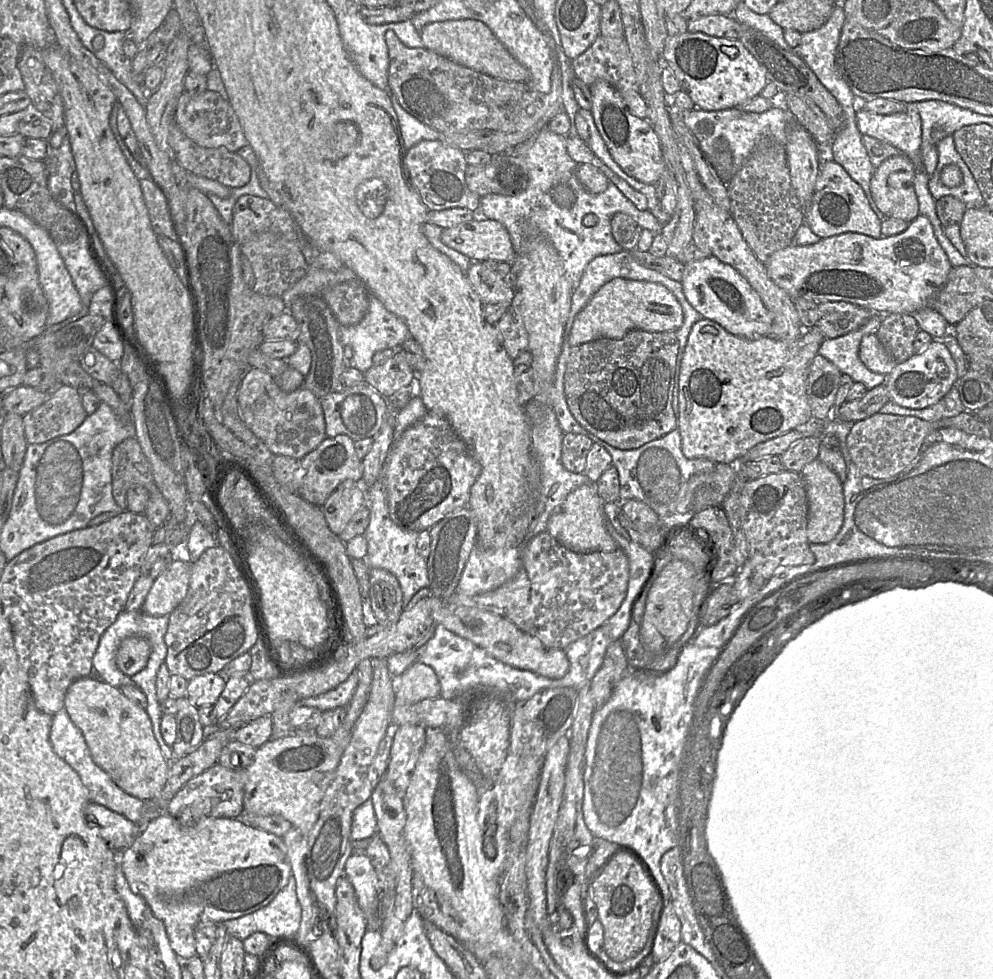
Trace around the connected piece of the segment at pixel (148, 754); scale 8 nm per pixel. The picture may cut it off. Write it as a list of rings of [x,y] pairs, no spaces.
[[[93,677],[80,678],[69,686],[64,707],[83,734],[93,761],[119,788],[143,801],[160,795],[171,762],[162,755],[145,709],[128,699],[118,687]]]

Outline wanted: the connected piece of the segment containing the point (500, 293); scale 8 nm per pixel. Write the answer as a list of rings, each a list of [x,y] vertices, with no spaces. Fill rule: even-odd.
[[[473,262],[466,274],[483,304],[496,304],[509,309],[514,298],[510,283],[490,270],[484,262]]]

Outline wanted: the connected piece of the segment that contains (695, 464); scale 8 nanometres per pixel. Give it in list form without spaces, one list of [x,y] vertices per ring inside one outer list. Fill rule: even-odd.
[[[678,428],[673,429],[662,437],[652,441],[652,444],[643,446],[632,451],[616,451],[615,447],[606,443],[609,446],[605,449],[612,458],[612,465],[617,469],[620,482],[620,500],[624,502],[627,500],[639,500],[650,506],[656,514],[661,518],[668,518],[669,515],[676,514],[676,508],[679,502],[684,498],[688,483],[692,476],[697,474],[709,473],[715,469],[716,463],[704,459],[695,458],[689,459],[684,456],[681,449],[681,435]]]

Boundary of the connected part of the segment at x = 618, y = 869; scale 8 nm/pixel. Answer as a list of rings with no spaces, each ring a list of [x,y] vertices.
[[[619,847],[595,874],[589,891],[598,909],[598,920],[603,926],[607,955],[618,963],[627,962],[644,948],[649,938],[659,894],[638,862],[623,847]]]

